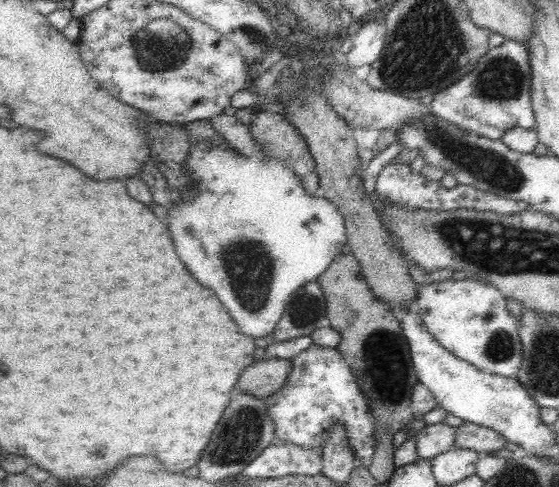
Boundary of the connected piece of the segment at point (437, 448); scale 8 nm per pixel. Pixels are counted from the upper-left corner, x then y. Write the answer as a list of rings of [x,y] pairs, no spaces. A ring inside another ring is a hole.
[[[441,421],[415,431],[417,457],[432,460],[449,451],[454,445],[454,429],[455,427],[447,427]]]

